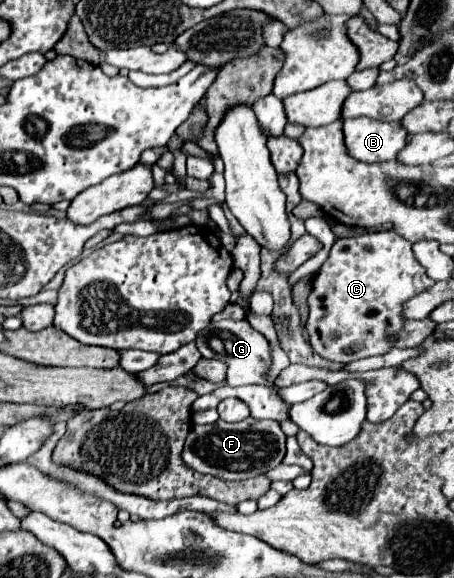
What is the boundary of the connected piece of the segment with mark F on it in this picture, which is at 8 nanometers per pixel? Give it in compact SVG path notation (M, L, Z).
M246 417L238 423L216 421L212 425L192 425L184 449L182 461L186 467L198 473L210 473L218 479L240 481L266 473L268 469L282 463L286 453L286 435L276 421L258 421Z

